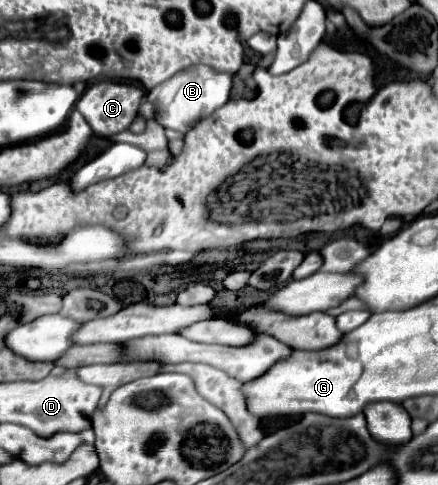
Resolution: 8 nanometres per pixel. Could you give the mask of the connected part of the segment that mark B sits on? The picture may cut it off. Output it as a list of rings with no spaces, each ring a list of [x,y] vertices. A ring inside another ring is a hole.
[[[197,64],[197,66],[189,66],[181,72],[177,72],[169,80],[165,80],[159,86],[155,86],[153,90],[149,90],[147,100],[157,104],[159,112],[161,112],[161,114],[157,114],[157,122],[163,128],[175,128],[177,132],[185,134],[189,128],[193,128],[195,122],[199,122],[201,118],[213,114],[213,110],[223,106],[229,98],[231,88],[230,74],[215,72],[215,70],[209,70],[209,66]]]

